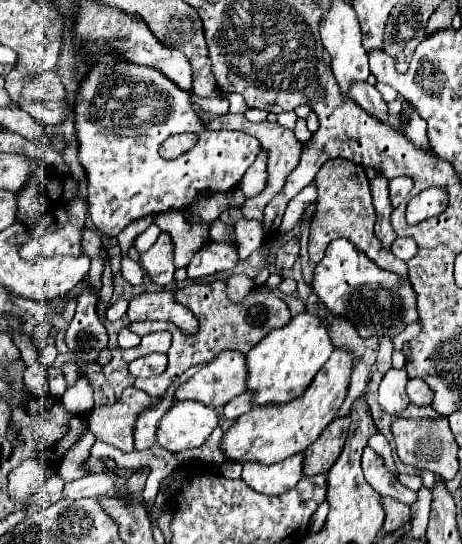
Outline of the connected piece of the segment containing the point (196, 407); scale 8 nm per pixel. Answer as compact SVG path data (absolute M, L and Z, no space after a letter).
M181 400L161 420L157 430L157 442L169 452L197 448L211 436L217 426L219 416L215 408L193 400Z

